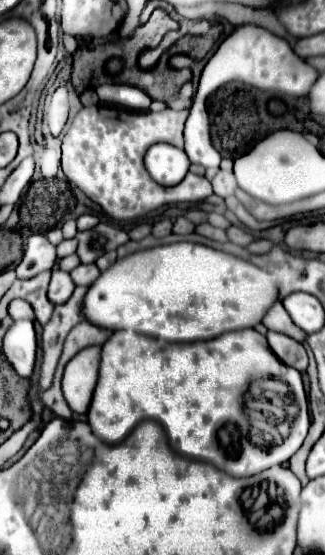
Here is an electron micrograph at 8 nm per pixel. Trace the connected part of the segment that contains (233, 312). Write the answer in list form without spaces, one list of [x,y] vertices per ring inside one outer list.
[[[177,242],[167,246],[135,252],[119,258],[89,286],[83,296],[83,316],[87,322],[109,330],[131,330],[165,342],[197,342],[211,340],[229,330],[253,328],[261,322],[271,302],[277,300],[277,284],[271,276],[233,254],[213,250],[203,244]]]

